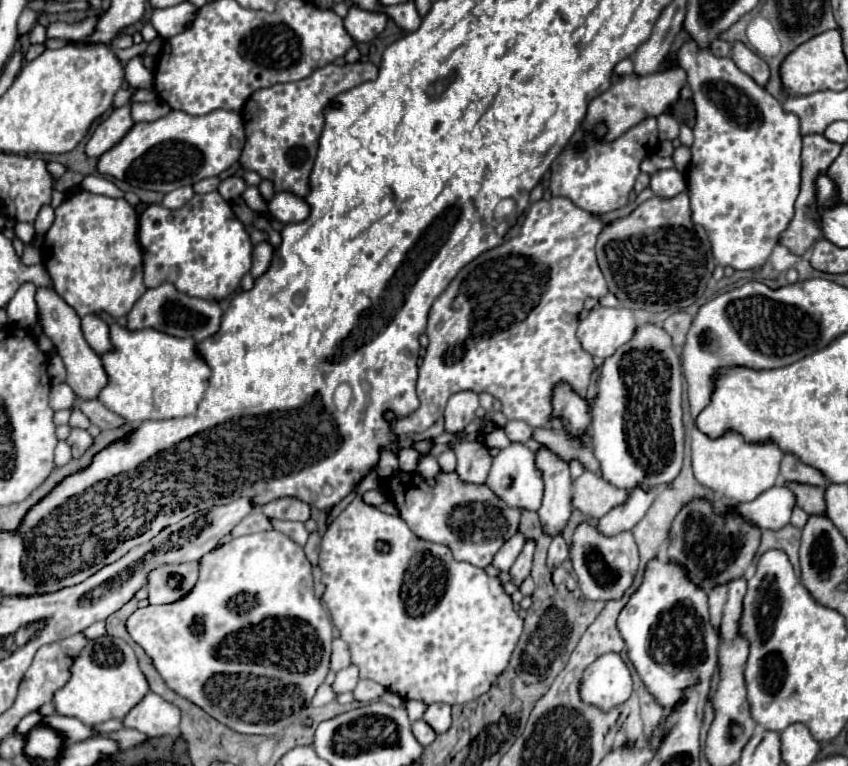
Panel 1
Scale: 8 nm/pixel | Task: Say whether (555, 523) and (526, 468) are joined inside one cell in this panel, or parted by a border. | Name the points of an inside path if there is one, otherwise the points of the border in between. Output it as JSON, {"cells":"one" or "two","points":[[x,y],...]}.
{"cells":"two","points":[[535,453],[535,461],[537,462],[537,467],[542,471],[545,486],[542,507],[537,512]]}

